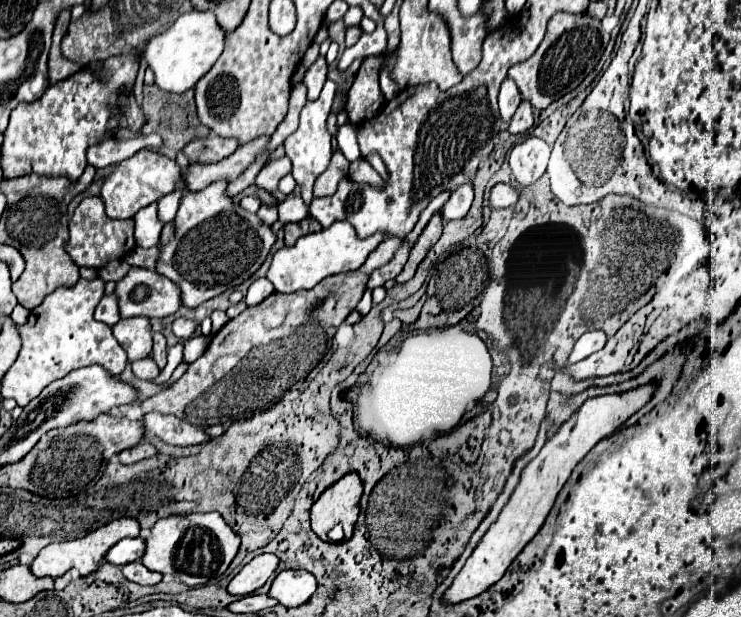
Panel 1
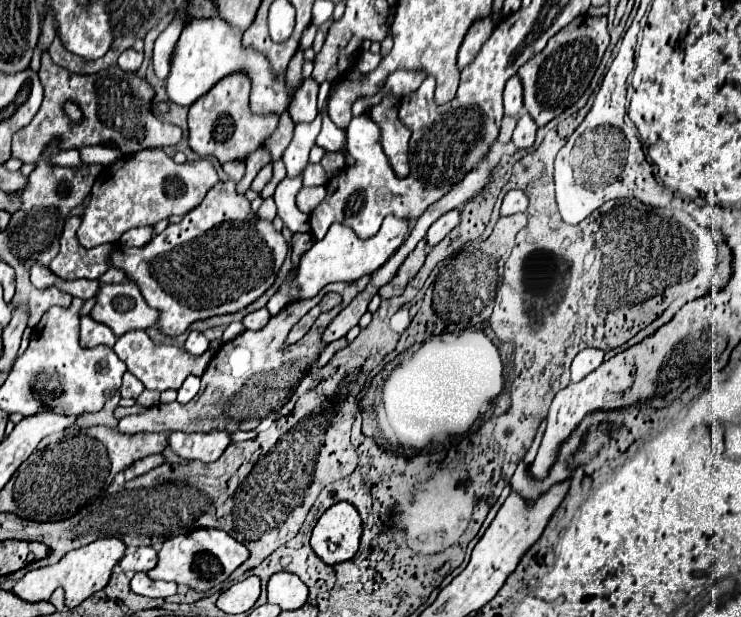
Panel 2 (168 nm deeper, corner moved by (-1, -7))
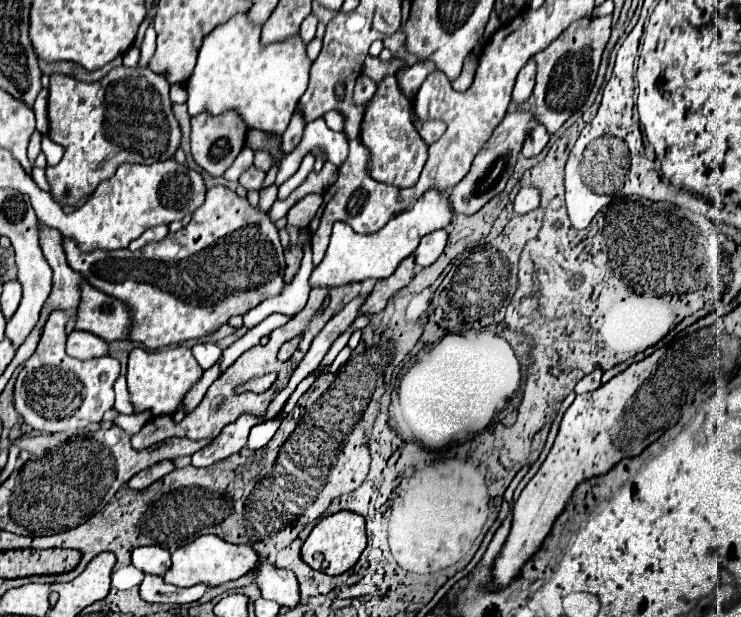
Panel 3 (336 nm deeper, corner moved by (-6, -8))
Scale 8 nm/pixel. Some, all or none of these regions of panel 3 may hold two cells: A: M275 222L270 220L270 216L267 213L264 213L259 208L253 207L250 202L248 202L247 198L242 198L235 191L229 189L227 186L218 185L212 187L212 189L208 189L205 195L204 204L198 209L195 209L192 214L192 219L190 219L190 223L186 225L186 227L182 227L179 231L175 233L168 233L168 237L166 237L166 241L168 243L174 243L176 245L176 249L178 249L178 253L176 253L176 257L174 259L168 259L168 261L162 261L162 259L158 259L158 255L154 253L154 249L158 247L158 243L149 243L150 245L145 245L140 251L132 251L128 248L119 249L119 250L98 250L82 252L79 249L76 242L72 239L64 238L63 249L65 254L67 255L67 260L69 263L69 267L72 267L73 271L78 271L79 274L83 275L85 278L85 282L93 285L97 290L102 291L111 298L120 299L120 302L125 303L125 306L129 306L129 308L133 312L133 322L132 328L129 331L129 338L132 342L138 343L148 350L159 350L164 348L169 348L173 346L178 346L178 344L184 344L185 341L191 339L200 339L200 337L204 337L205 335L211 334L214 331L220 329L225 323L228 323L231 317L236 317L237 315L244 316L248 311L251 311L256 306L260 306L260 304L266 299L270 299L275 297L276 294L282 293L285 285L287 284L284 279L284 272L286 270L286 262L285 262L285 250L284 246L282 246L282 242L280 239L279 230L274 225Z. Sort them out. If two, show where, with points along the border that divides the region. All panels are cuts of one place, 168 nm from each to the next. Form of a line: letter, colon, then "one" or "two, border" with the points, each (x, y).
A: one

